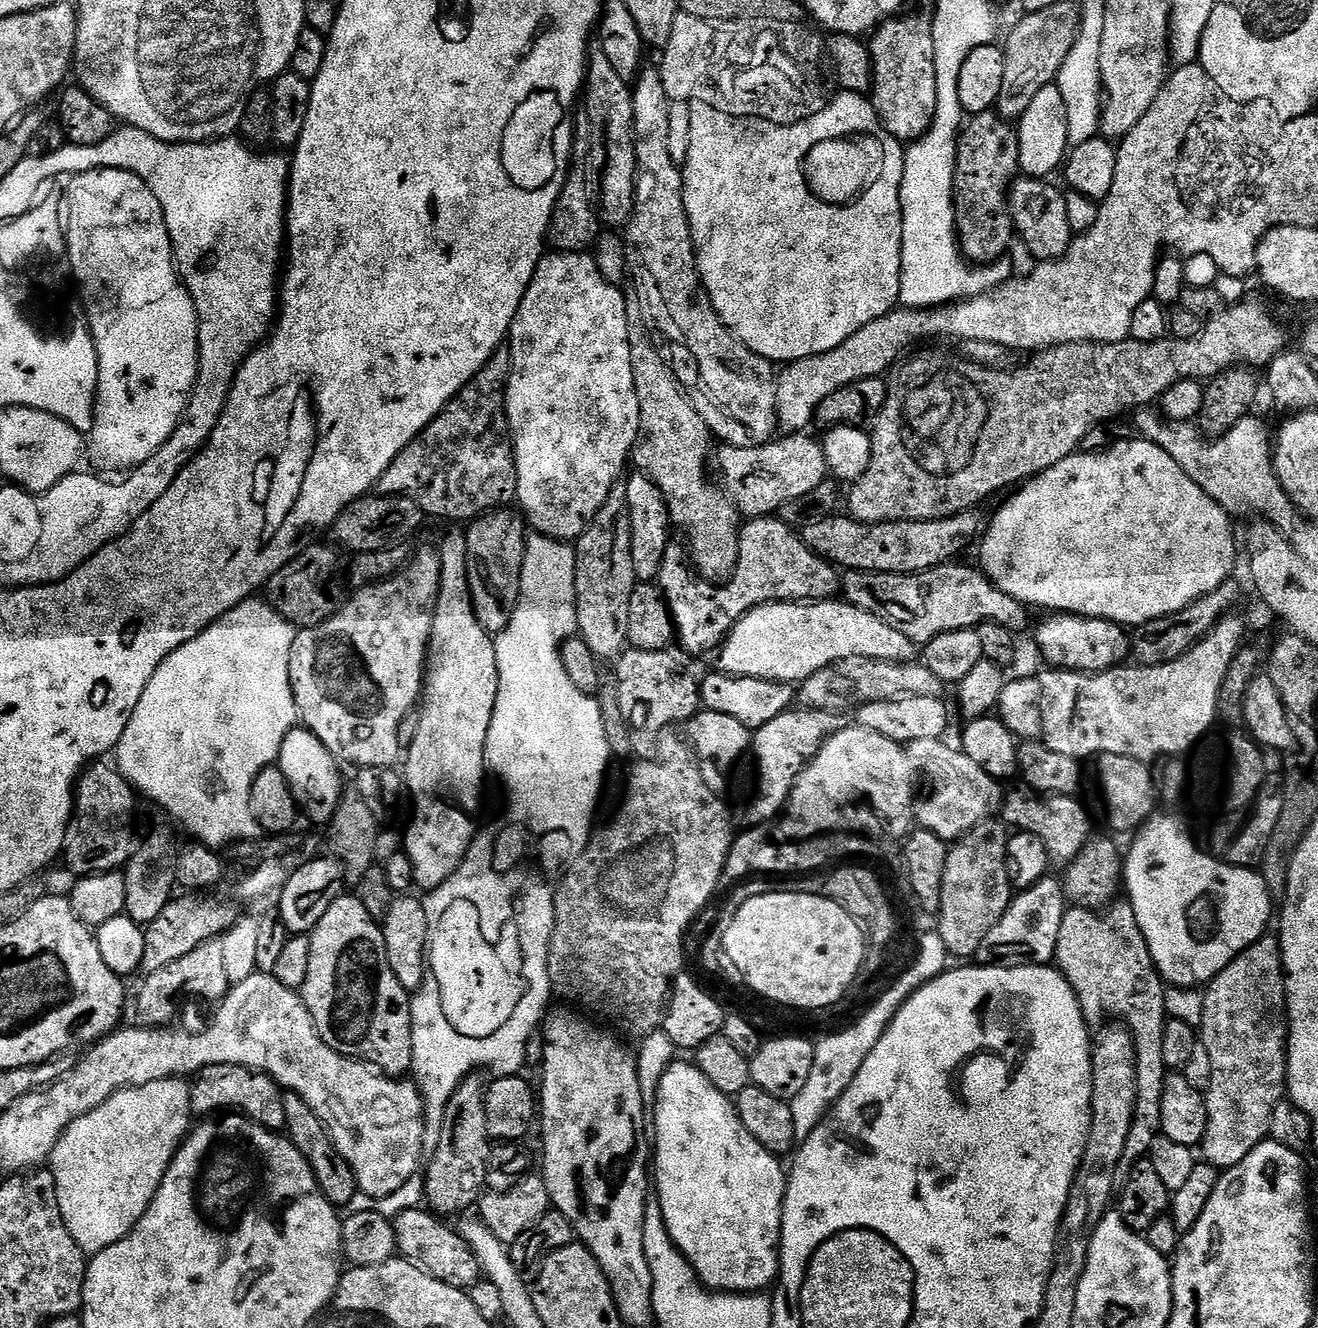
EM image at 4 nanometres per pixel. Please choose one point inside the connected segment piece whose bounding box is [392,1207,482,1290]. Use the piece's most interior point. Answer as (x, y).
(421, 1238)

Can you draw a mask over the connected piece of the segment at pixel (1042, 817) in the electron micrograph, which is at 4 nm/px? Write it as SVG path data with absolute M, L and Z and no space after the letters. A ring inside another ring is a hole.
M1031 791L1007 793L1002 809L1002 820L1005 825L1015 826L1021 832L1029 832L1042 838L1049 857L1061 866L1067 866L1083 848L1093 839L1092 820L1088 812L1079 804L1076 796L1050 796L1033 794Z

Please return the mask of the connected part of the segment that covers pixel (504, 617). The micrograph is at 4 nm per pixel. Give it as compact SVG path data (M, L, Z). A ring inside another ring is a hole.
M493 510L476 517L466 528L468 581L476 617L489 634L506 630L520 601L520 575L526 551L526 521L519 511Z

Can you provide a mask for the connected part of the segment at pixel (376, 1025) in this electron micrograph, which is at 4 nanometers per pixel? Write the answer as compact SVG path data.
M342 894L322 914L322 922L310 933L310 970L306 970L306 982L302 999L316 1023L318 1034L326 1046L338 1050L343 1056L363 1060L373 1068L400 1078L412 1066L412 996L398 982L388 961L384 941L384 929L373 920L366 906L355 894Z

